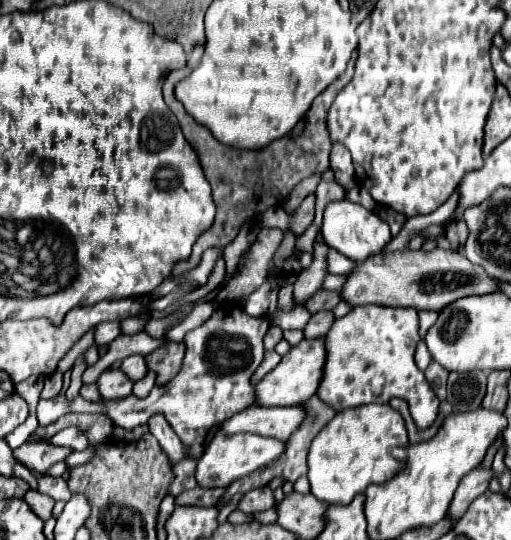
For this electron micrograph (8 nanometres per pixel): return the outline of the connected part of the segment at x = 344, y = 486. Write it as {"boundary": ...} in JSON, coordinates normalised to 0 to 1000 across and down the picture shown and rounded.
{"boundary":[[[714,748],[663,763],[609,822],[601,848],[609,915],[640,933],[683,933],[718,900],[750,896],[789,867],[789,856],[765,844],[765,830],[796,822],[793,781],[761,748]]]}

